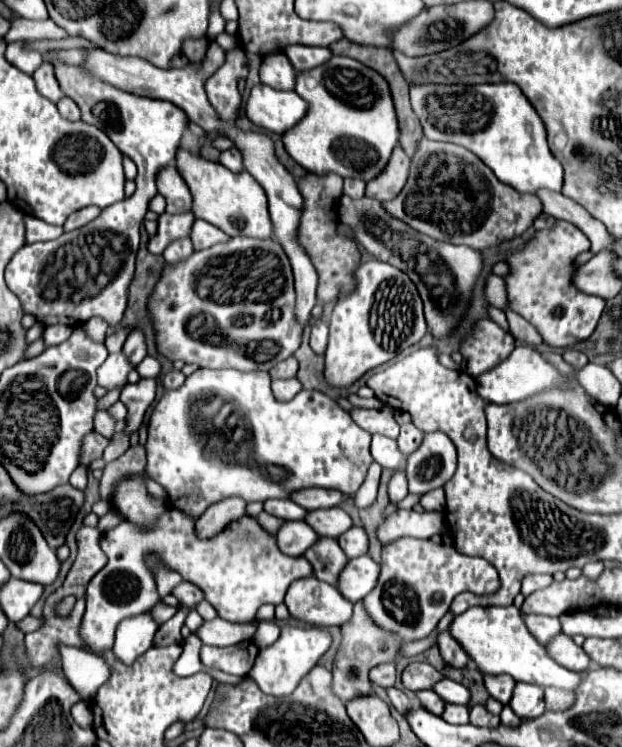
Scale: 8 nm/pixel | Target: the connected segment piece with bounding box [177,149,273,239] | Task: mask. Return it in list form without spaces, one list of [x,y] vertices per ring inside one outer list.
[[[179,149],[177,167],[181,177],[191,189],[193,195],[193,215],[207,223],[213,223],[221,231],[231,237],[255,237],[255,239],[271,239],[273,225],[267,211],[267,195],[263,187],[245,171],[231,173],[221,163],[207,161],[203,157],[195,157],[185,149]]]

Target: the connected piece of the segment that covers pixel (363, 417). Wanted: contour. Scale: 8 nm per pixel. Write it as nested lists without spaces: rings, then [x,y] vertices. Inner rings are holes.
[[[353,407],[351,409],[351,419],[365,431],[369,433],[381,433],[391,439],[399,437],[399,425],[393,417],[393,411],[383,407],[383,409],[361,409]]]

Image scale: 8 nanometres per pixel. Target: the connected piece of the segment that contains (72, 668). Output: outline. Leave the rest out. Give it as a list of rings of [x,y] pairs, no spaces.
[[[63,647],[63,673],[67,677],[67,681],[73,685],[73,689],[79,693],[79,697],[83,701],[89,701],[97,687],[101,683],[105,683],[109,679],[109,667],[103,663],[103,659],[99,659],[97,655],[91,655],[87,651],[81,651],[81,649],[75,649],[75,647]]]

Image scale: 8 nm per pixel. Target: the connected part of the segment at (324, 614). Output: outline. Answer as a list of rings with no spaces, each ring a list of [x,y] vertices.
[[[315,577],[291,583],[285,595],[285,605],[291,617],[319,627],[341,627],[353,615],[353,603],[347,601],[337,587],[319,583]]]

